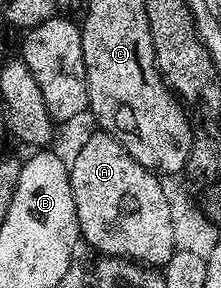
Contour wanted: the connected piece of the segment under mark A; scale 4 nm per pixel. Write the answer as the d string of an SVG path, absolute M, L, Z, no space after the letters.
M94 132L79 146L75 159L70 159L71 187L73 188L73 204L77 208L77 224L84 243L88 242L100 255L108 258L130 258L133 262L141 262L145 266L161 268L175 255L173 238L172 213L169 203L162 192L160 175L147 170L112 134Z

